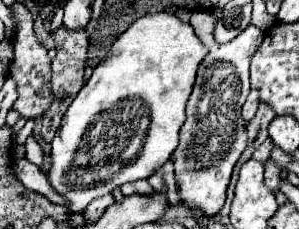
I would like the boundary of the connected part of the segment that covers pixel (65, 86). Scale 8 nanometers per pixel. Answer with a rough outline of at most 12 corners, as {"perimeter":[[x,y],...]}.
{"perimeter":[[54,33],[54,103],[42,117],[42,139],[54,139],[60,121],[84,87],[88,35]]}

